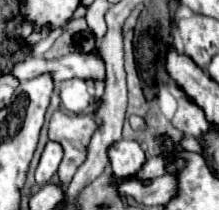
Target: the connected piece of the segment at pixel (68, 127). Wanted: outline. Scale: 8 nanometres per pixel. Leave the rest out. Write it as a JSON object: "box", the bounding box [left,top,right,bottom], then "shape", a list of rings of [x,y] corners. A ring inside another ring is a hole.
{"box":[49,110,97,188],"shape":[[[57,110],[51,116],[49,140],[63,146],[63,160],[57,172],[63,188],[69,186],[75,170],[85,162],[87,146],[95,128],[97,124],[93,114],[67,114],[65,110]]]}

